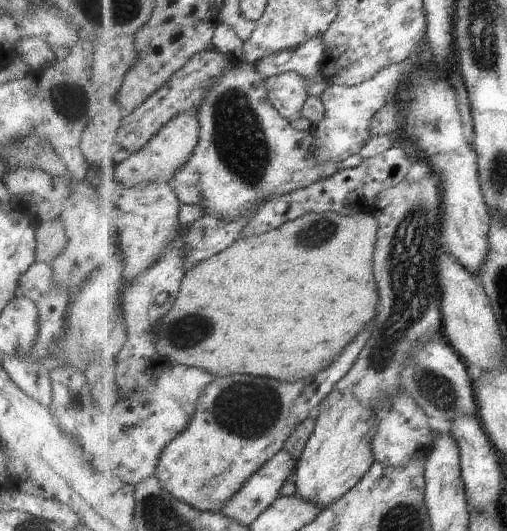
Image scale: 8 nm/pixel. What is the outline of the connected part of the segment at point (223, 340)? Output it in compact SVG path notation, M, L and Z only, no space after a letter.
M326 210L324 213L307 213L294 221L282 224L277 230L272 230L263 234L263 236L235 241L232 247L208 258L184 276L182 289L175 307L164 319L160 320L160 324L154 329L157 348L161 354L169 357L175 365L199 366L199 368L208 370L217 377L227 377L233 374L253 374L256 377L265 376L265 378L277 378L277 380L286 383L296 383L302 379L319 375L321 371L332 366L334 360L370 326L370 323L377 316L380 293L374 276L374 256L379 232L379 220L372 212L345 215Z

